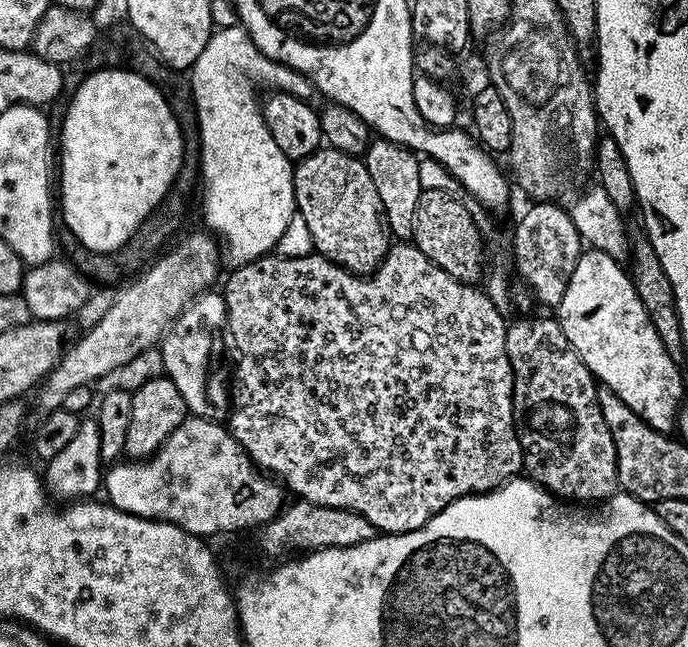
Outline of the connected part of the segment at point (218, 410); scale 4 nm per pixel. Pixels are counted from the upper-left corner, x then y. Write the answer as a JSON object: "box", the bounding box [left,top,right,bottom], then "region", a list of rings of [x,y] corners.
{"box":[159,290,229,418],"region":[[[216,290],[206,291],[184,307],[183,314],[168,327],[159,345],[165,373],[168,379],[174,382],[174,386],[178,386],[182,398],[186,398],[186,406],[192,416],[224,418],[229,415],[229,397],[225,393],[223,396],[222,393],[215,392],[212,389],[212,380],[208,377],[208,359],[212,356],[212,332],[223,333],[227,322],[228,311],[223,295]]]}

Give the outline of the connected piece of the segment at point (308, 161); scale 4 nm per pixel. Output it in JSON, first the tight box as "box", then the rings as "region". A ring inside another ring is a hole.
{"box":[292,146,394,274],"region":[[[321,146],[317,152],[310,154],[293,167],[292,181],[296,210],[302,218],[306,218],[306,227],[310,230],[313,249],[348,272],[357,274],[375,272],[378,265],[383,262],[388,249],[392,247],[394,237],[388,231],[382,198],[378,198],[378,190],[370,178],[370,171],[365,161],[359,156],[343,153],[342,150]]]}

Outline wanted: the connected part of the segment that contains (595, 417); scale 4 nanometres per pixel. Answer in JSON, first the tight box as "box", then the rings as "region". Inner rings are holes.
{"box":[506,316,620,506],"region":[[[536,316],[533,320],[511,321],[506,334],[506,354],[512,367],[512,417],[516,420],[516,436],[524,451],[527,475],[565,502],[592,506],[617,495],[620,488],[618,462],[610,426],[606,426],[606,418],[602,418],[598,406],[598,381],[566,338],[559,319]]]}

